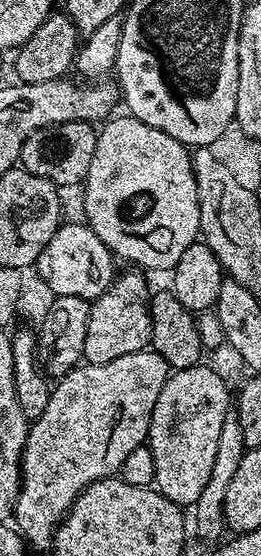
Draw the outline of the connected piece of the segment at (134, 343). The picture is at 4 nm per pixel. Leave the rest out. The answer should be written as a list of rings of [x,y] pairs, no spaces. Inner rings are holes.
[[[125,269],[114,278],[113,283],[98,299],[89,304],[87,337],[83,341],[85,363],[106,363],[115,357],[127,357],[127,353],[144,351],[153,337],[153,321],[149,301],[151,286],[137,269]]]

